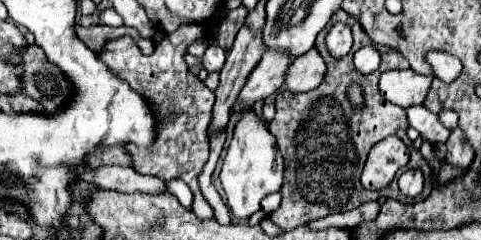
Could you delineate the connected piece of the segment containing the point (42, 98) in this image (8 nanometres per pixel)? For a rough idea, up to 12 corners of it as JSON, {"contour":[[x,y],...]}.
{"contour":[[37,45],[21,51],[23,91],[53,113],[69,79]]}

